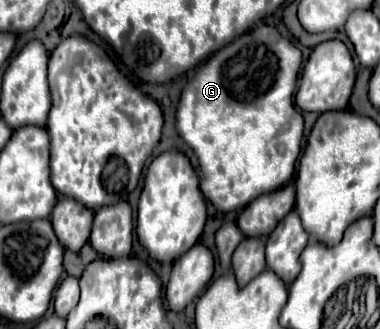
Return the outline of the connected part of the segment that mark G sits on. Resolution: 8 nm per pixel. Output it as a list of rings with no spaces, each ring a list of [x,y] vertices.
[[[259,24],[251,32],[239,36],[205,64],[185,86],[177,106],[177,132],[193,148],[199,162],[201,192],[221,212],[245,208],[251,200],[265,192],[283,188],[295,172],[303,140],[303,116],[293,106],[295,84],[301,72],[301,50],[283,38],[277,28]]]

